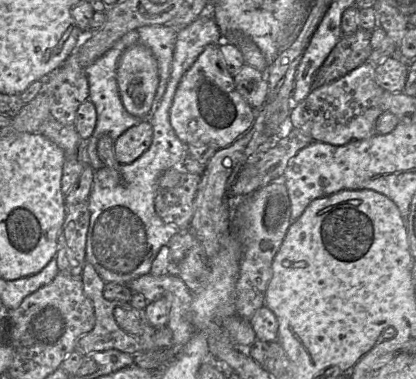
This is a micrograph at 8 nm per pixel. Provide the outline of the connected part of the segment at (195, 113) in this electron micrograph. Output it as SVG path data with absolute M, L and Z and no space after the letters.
M210 44L183 75L170 108L170 123L186 145L214 145L223 149L244 135L252 126L254 110L237 91L218 45Z

